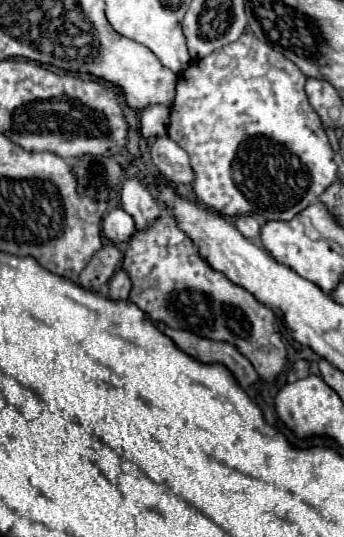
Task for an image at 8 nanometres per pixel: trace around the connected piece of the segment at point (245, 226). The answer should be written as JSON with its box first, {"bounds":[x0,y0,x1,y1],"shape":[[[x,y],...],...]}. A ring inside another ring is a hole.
{"bounds":[236,216,260,240],"shape":[[[240,216],[236,220],[236,228],[248,238],[248,240],[254,240],[260,236],[260,224],[254,216]]]}

